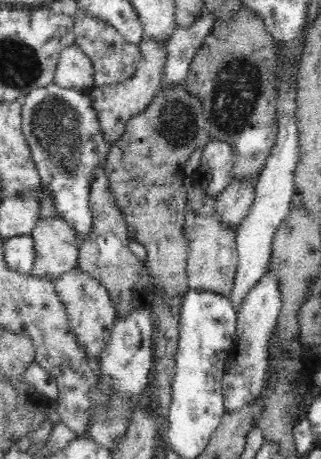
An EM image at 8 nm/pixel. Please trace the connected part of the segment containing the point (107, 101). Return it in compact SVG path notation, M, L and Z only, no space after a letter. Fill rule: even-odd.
M143 37L138 44L141 51L140 61L138 61L138 67L131 78L120 82L118 85L106 84L102 87L92 85L90 89L86 90L86 93L89 93L93 98L92 107L96 108L96 112L98 112L100 130L102 130L110 145L113 145L115 141L122 137L127 121L132 116L144 111L148 104L155 99L161 87L165 61L167 60L167 46L160 40L152 40L152 38L147 37Z

